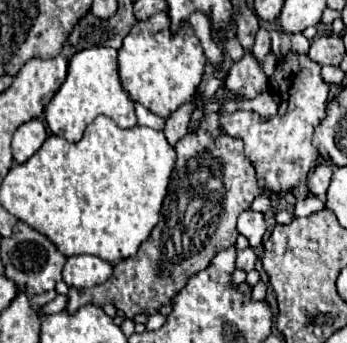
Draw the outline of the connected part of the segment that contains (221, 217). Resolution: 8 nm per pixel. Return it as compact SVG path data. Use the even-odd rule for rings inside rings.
M211 96L211 100L201 106L203 116L199 120L199 128L185 134L185 138L175 146L177 164L173 168L173 180L163 200L161 220L149 238L139 246L135 256L113 266L113 274L105 284L81 290L71 288L67 294L69 314L75 314L77 308L87 304L113 304L123 310L127 318L141 312L155 314L161 306L171 304L173 294L185 286L189 276L197 274L197 270L205 270L219 250L235 246L235 238L239 234L237 216L251 206L253 198L259 194L259 186L255 168L243 152L241 138L221 132L221 108L223 100ZM211 178L219 178L223 186L217 186Z

